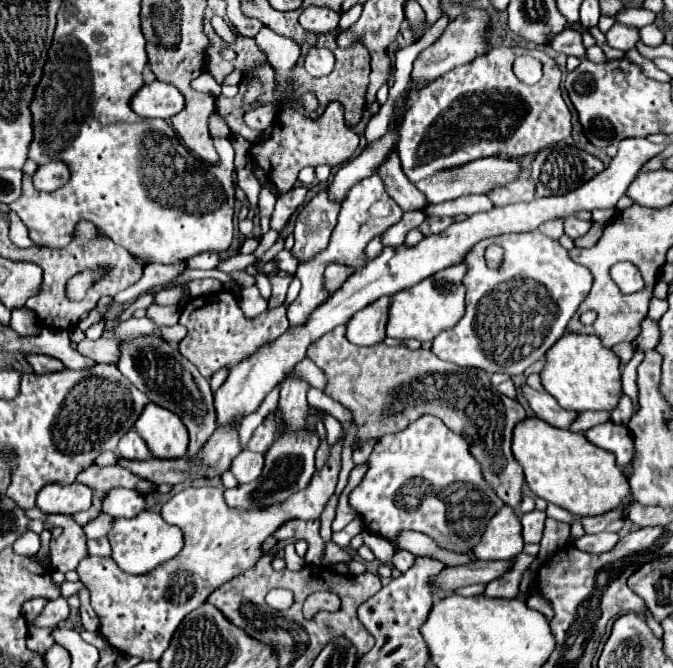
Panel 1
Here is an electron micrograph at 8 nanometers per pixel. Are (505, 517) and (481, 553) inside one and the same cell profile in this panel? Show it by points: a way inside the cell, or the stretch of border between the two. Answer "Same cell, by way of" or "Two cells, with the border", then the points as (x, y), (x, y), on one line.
Same cell, by way of (496, 526)

